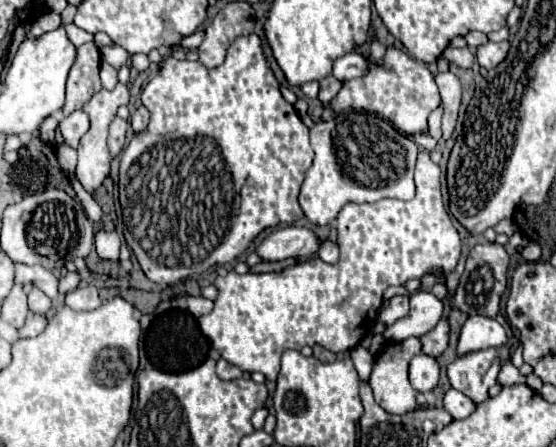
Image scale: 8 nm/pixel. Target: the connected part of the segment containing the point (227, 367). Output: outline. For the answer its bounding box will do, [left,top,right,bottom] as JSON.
[217,358,241,380]

